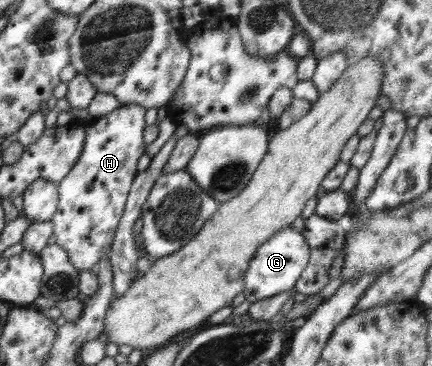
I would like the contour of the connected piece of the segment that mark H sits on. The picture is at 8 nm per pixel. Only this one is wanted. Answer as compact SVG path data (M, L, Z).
M136 104L119 105L114 111L85 123L85 142L82 153L70 173L57 184L59 196L57 210L49 220L53 223L56 244L67 250L69 260L80 271L92 270L98 261L110 257L111 243L121 220L131 184L139 173L137 161L145 153L143 133L146 129L146 108Z

